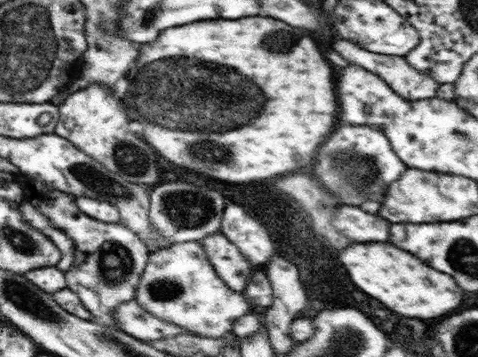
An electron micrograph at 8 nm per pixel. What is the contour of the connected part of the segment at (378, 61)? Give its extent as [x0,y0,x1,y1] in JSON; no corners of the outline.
[334,41,440,100]

